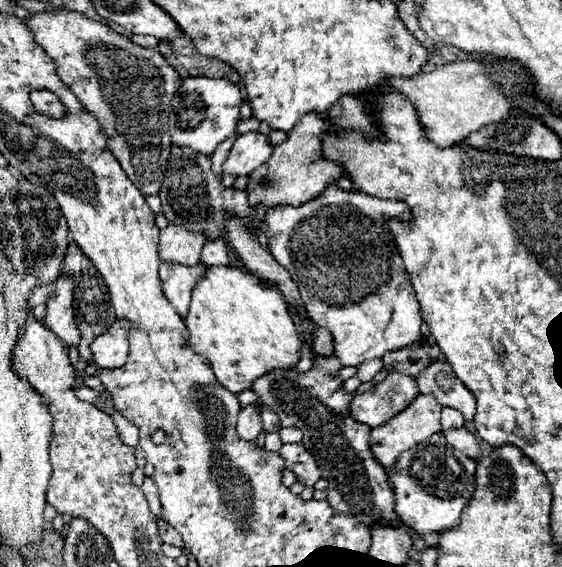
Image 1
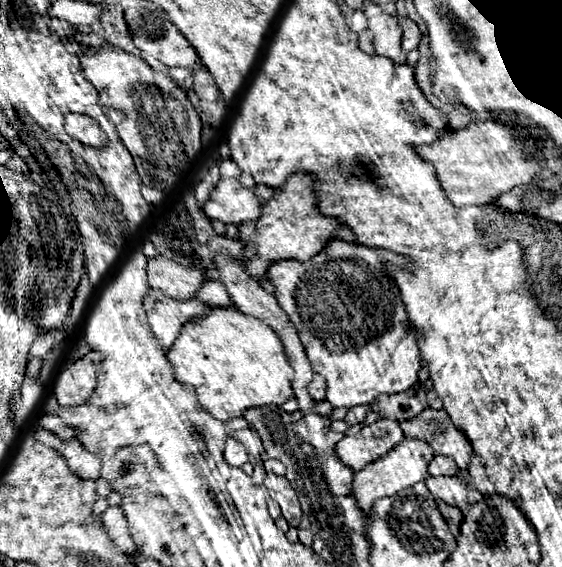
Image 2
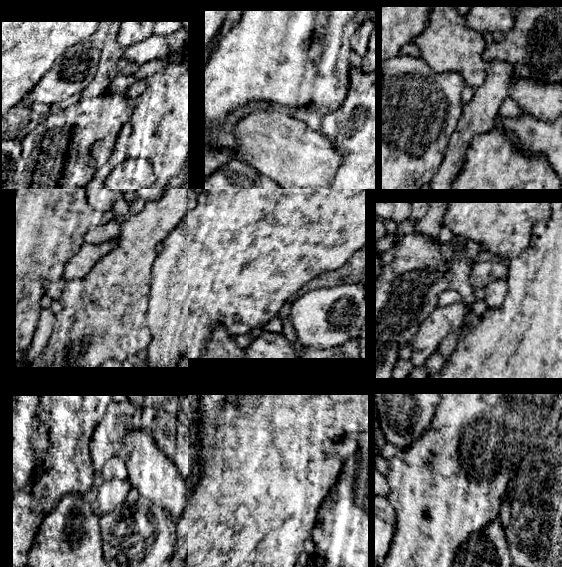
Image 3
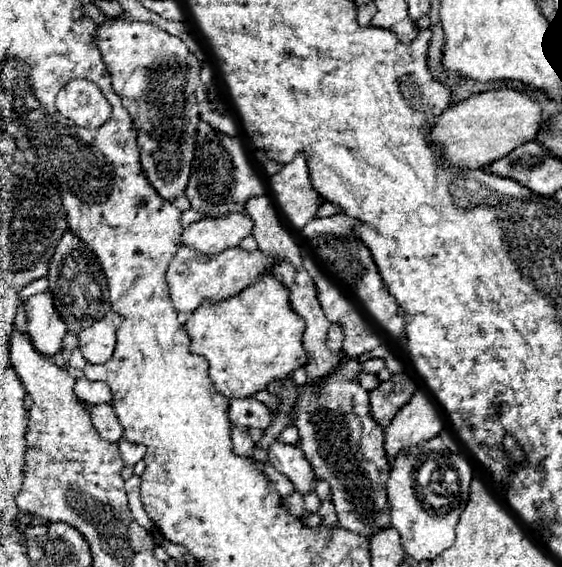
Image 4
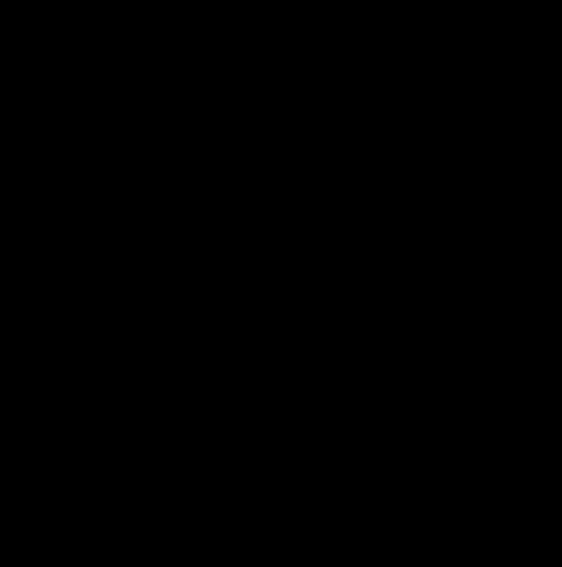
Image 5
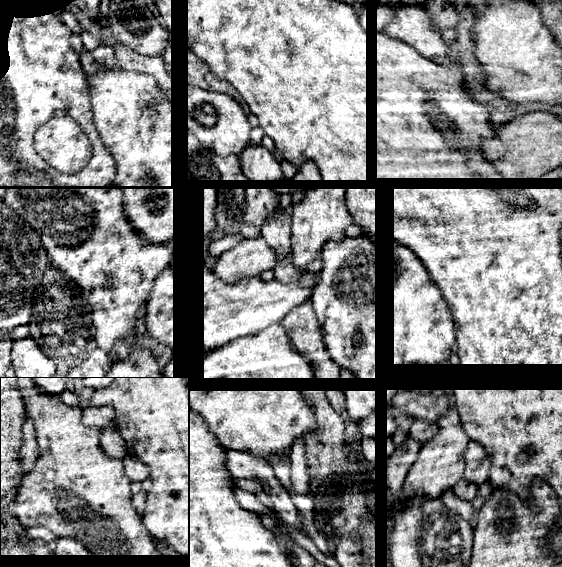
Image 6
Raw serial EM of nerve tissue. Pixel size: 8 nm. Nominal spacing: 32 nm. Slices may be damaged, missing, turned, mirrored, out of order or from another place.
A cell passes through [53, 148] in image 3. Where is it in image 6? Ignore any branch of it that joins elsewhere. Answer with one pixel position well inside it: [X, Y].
[139, 127]

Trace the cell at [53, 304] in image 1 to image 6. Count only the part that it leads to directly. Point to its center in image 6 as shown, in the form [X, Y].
[34, 372]

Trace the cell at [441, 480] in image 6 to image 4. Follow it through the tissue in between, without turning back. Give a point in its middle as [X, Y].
[426, 415]

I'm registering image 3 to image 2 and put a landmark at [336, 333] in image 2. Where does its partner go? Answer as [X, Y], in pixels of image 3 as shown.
[417, 138]

